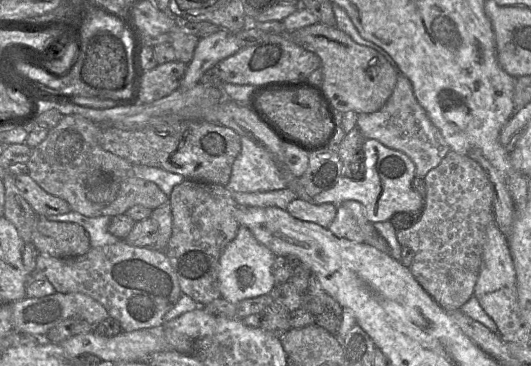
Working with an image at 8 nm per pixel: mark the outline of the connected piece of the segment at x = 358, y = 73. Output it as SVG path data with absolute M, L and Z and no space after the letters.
M317 22L292 32L282 33L295 44L316 54L321 61L322 87L335 110L372 113L379 110L391 96L399 72L376 50L356 43L336 26Z

